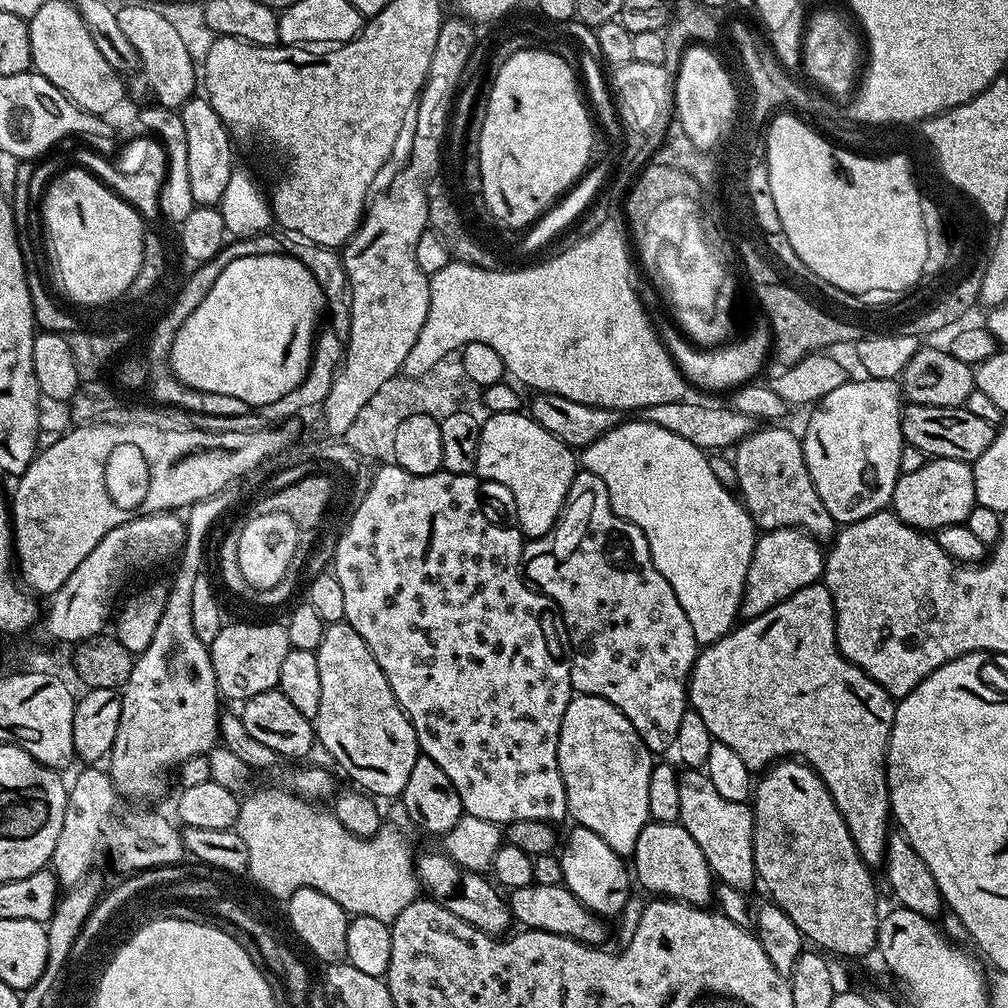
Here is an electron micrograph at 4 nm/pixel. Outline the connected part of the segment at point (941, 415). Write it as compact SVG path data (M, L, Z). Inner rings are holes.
M909 403L900 413L900 429L905 445L916 446L928 458L973 462L991 445L997 429L986 418L970 414L968 407L943 408Z

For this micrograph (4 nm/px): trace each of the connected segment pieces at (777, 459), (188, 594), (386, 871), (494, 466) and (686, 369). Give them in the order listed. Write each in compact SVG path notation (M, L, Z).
M780 426L757 427L756 431L735 445L735 487L739 499L752 515L757 529L769 532L775 528L801 528L817 540L827 541L837 531L838 525L832 519L830 510L822 506L822 498L818 498L818 490L806 466L801 437L797 433L795 436L788 428L776 427Z
M225 490L191 505L186 512L186 540L184 551L177 563L176 580L169 585L164 612L155 627L150 646L133 661L130 678L121 691L122 711L115 735L114 746L108 755L107 771L123 799L146 802L163 794L168 780L166 774L175 771L192 757L207 755L219 741L219 724L222 715L217 679L214 678L212 655L209 647L196 635L192 625L192 589L200 578L200 544L204 535L216 524L216 519L232 504L231 491Z
M264 788L241 799L234 830L242 842L246 842L247 879L252 879L262 891L272 896L287 898L303 888L313 888L326 894L326 898L334 898L349 917L365 916L389 922L396 920L410 902L418 899L414 851L396 828L384 826L373 836L355 836L327 807L306 800L291 790L283 792L280 788Z
M523 411L507 412L506 414L491 413L480 425L480 441L478 442L478 462L475 475L481 481L493 480L501 484L512 495L512 504L516 507L515 527L519 528L525 537L535 538L545 536L552 531L556 521L560 519L565 504L568 503L568 491L578 471L578 456L573 449L562 443L550 430L538 426L531 415Z
M759 317L760 320L756 321L753 325L748 324L744 328L744 333L741 334L740 340L733 339L731 342L721 342L715 346L701 346L693 344L675 323L667 322L668 324L659 325L658 331L660 333L660 341L664 343L664 348L670 354L670 358L676 363L680 373L684 375L685 380L689 385L700 388L705 388L708 392L724 392L735 390L742 387L744 384L751 384L759 376L757 376L764 368L764 364L769 363L773 351L773 332L770 321L767 317Z

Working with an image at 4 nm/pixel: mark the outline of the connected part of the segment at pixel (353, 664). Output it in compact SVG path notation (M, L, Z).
M346 622L327 625L322 634L322 642L315 651L318 658L318 675L322 682L322 702L314 721L314 731L319 747L324 747L336 759L336 764L365 793L373 797L396 796L403 793L406 781L410 779L410 770L417 756L421 755L420 744L414 734L414 726L408 715L400 708L382 674L382 666L370 654L370 646L362 642L362 634Z

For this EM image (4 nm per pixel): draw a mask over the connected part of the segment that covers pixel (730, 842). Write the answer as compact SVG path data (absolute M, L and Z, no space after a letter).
M684 768L679 773L678 799L680 804L680 818L678 823L688 831L690 838L698 842L702 854L706 854L708 865L713 870L713 875L721 882L741 890L749 891L749 887L757 881L756 864L754 858L754 818L751 807L745 802L730 802L714 786L711 775L698 768Z

